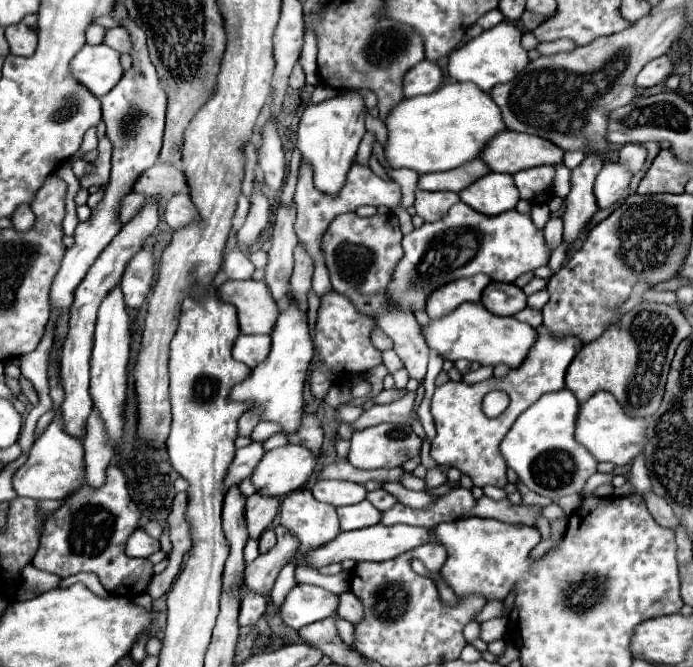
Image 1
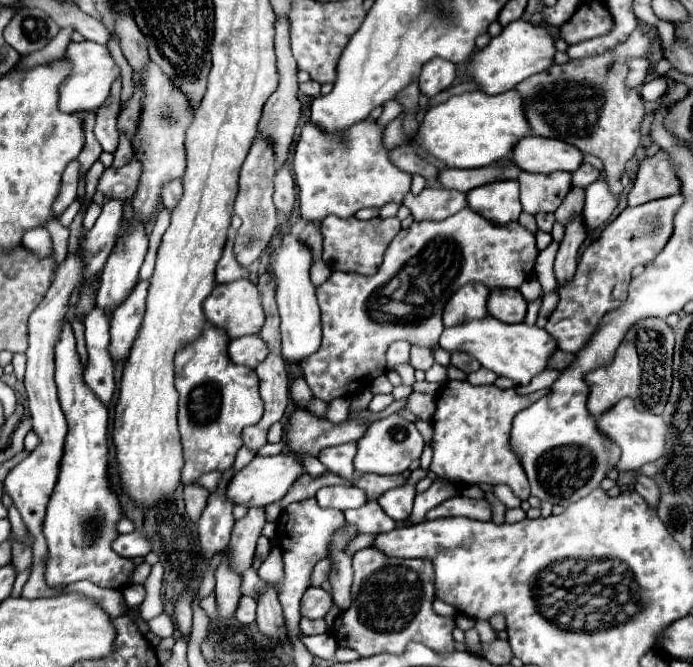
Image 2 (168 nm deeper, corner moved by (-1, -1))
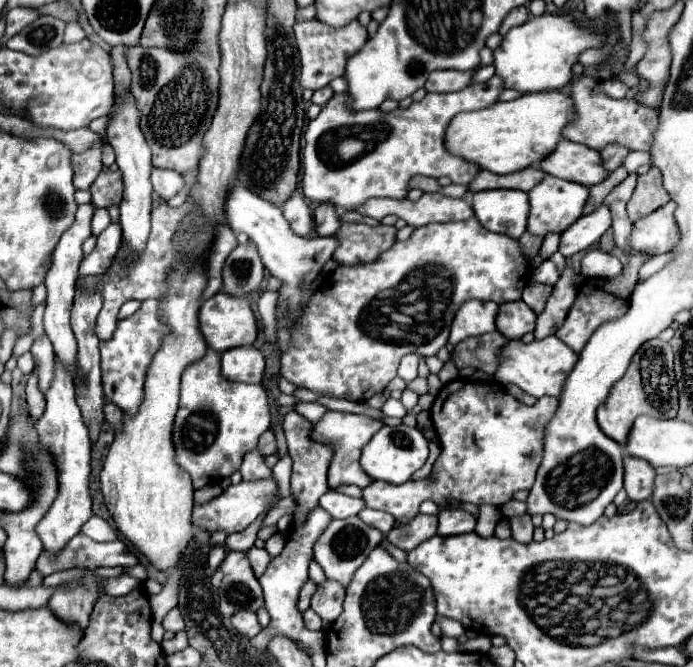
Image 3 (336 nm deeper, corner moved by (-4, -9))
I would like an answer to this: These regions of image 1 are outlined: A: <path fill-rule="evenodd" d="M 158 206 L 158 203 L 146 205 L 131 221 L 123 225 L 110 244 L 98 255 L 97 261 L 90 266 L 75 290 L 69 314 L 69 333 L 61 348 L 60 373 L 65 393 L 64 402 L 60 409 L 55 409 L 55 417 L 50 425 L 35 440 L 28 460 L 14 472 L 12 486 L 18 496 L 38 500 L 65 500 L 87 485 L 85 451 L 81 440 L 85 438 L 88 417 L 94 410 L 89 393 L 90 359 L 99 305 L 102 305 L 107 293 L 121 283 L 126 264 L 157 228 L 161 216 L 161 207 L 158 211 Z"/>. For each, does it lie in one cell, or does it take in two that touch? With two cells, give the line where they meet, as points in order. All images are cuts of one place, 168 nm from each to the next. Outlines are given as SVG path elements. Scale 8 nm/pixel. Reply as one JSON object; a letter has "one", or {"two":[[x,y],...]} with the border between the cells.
{"A":{"two":[[60,409],[58,416],[61,420],[62,428],[80,440]]}}

